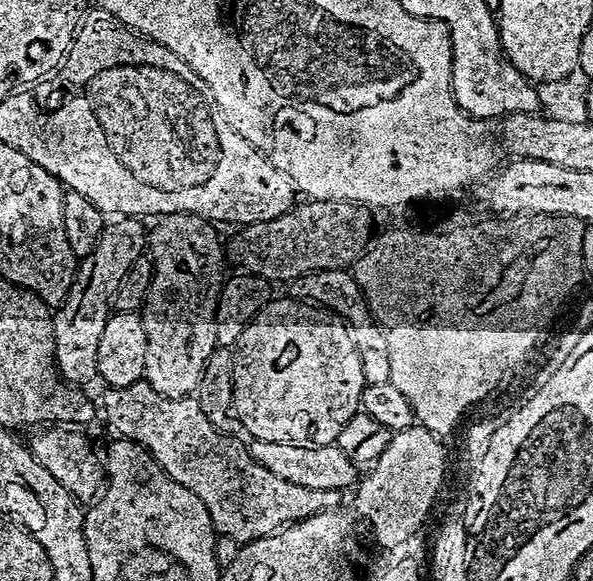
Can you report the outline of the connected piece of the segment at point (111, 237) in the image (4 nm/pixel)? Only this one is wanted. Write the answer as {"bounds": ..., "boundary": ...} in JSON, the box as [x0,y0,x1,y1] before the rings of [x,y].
{"bounds":[53,218,148,386],"boundary":[[[120,218],[113,222],[103,227],[93,252],[79,263],[66,300],[53,315],[54,356],[58,372],[70,386],[83,386],[97,379],[98,346],[112,312],[113,299],[148,244],[147,229],[144,230],[139,219]]]}

